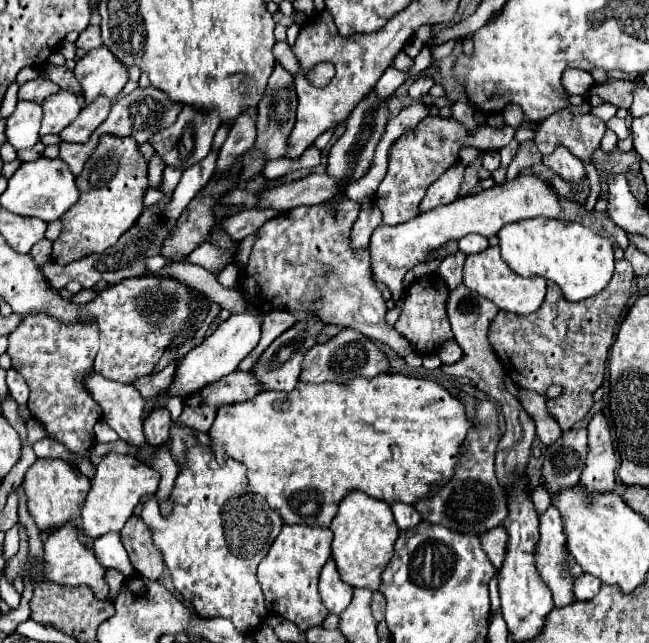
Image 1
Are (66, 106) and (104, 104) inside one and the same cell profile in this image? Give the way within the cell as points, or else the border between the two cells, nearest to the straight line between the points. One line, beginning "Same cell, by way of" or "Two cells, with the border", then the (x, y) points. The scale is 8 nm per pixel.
Two cells, with the border (59, 134), (61, 134), (61, 131), (63, 131), (63, 129), (67, 128), (67, 125), (70, 125), (79, 116), (79, 113), (81, 112), (83, 105)

